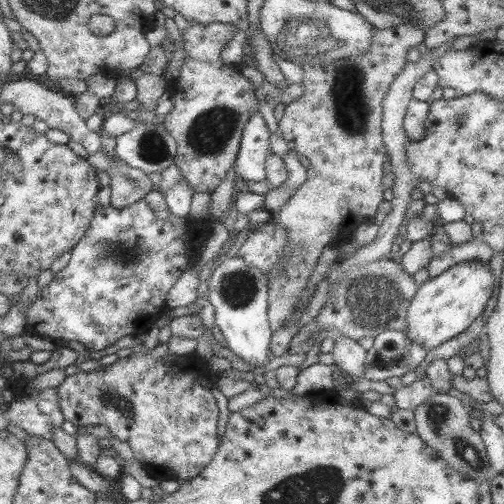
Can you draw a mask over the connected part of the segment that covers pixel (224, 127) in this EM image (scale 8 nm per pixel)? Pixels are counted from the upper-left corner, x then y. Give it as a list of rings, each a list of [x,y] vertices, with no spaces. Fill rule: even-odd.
[[[221,23],[189,25],[183,30],[183,64],[179,68],[179,75],[173,79],[173,107],[164,115],[163,127],[176,144],[174,164],[186,184],[198,193],[209,193],[221,183],[221,179],[236,159],[239,150],[241,133],[247,119],[259,110],[256,102],[255,87],[239,72],[239,65],[224,64],[220,59],[220,51],[225,47],[233,35],[234,29]]]

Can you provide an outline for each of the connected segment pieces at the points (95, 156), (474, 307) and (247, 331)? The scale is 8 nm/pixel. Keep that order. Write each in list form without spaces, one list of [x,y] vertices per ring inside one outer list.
[[[100,150],[88,156],[96,172],[105,171],[111,189],[109,205],[115,209],[125,208],[143,199],[153,184],[145,173],[127,166],[119,158],[107,158]]]
[[[465,260],[445,269],[441,274],[429,278],[418,286],[407,307],[405,335],[409,340],[429,351],[445,340],[461,334],[483,313],[493,286],[494,276],[485,262]]]
[[[236,255],[217,265],[209,276],[206,300],[214,308],[214,323],[224,338],[224,347],[251,366],[263,366],[269,352],[269,321],[267,321],[267,276],[245,264]]]

